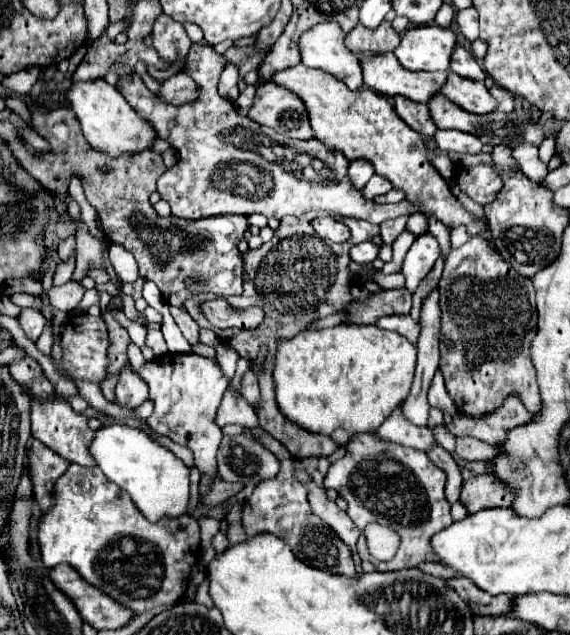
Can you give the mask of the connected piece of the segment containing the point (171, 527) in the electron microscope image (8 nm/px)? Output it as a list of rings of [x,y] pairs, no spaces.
[[[70,464],[54,484],[52,508],[40,516],[36,542],[46,568],[66,562],[118,604],[134,614],[144,614],[182,600],[190,564],[198,554],[200,530],[196,518],[188,514],[150,522],[132,498],[114,482],[108,482],[96,466]]]

